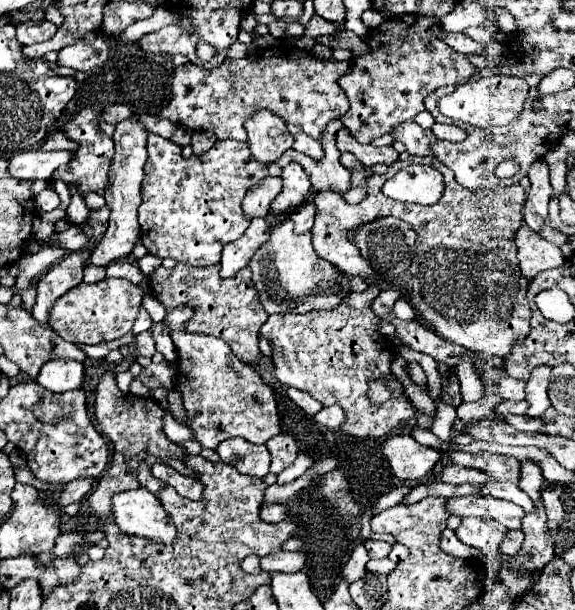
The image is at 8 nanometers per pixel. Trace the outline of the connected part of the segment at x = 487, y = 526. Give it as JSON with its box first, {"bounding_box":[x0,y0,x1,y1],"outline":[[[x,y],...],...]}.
{"bounding_box":[455,518,507,558],"outline":[[[463,518],[455,534],[463,544],[479,548],[485,558],[495,558],[499,554],[499,544],[503,542],[507,528],[487,518]]]}

